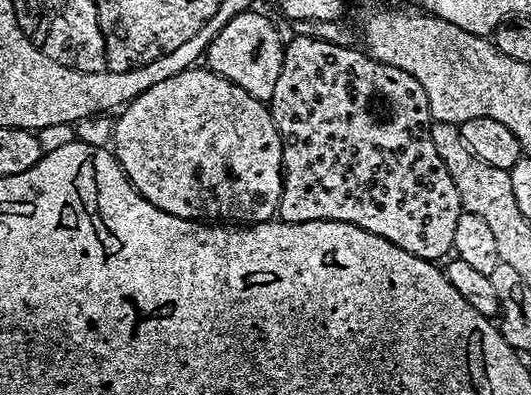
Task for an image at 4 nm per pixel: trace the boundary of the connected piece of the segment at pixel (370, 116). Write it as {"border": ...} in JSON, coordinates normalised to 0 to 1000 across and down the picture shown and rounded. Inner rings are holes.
{"border":[[[554,89],[537,106],[527,200],[520,200],[520,230],[512,230],[505,273],[531,354],[531,491],[522,537],[529,557],[542,565],[582,559],[663,565],[670,575],[685,575],[685,585],[701,585],[701,595],[716,595],[716,605],[731,605],[731,615],[746,615],[746,625],[761,625],[761,635],[776,635],[776,646],[804,656],[838,653],[844,633],[855,628],[859,554],[866,554],[874,532],[866,514],[866,494],[859,484],[859,463],[851,463],[851,443],[844,443],[844,423],[836,423],[829,392],[821,392],[821,370],[810,349],[806,319],[814,299],[806,271],[806,241],[798,241],[798,220],[791,220],[787,203],[768,190],[768,180],[738,170],[721,154],[708,154],[695,132],[680,122],[657,124],[612,106],[610,99]]]}

